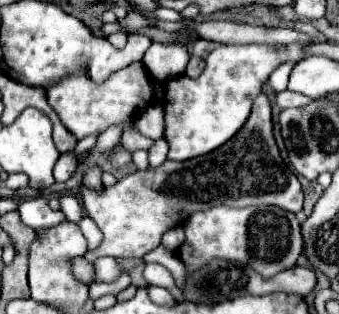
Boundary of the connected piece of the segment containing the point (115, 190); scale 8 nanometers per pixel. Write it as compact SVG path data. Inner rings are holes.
M262 92L254 100L252 114L242 130L210 154L184 162L166 160L158 166L158 170L138 170L100 192L82 186L84 212L96 222L104 236L102 244L87 251L84 257L90 263L99 256L142 258L160 244L160 238L168 228L184 224L192 212L208 210L216 204L272 204L296 214L302 210L302 200L300 182L282 162L274 142L270 102Z

